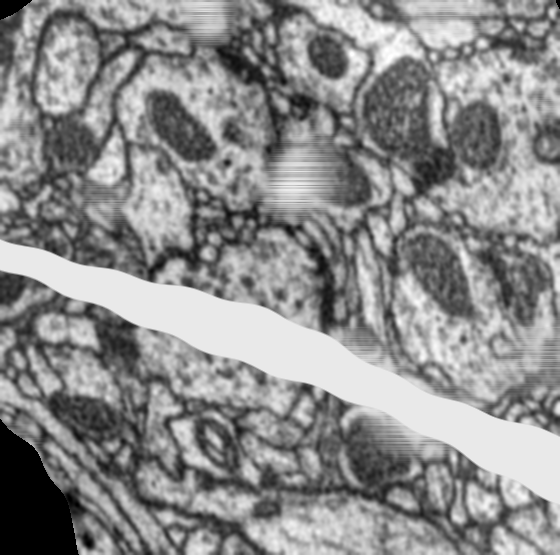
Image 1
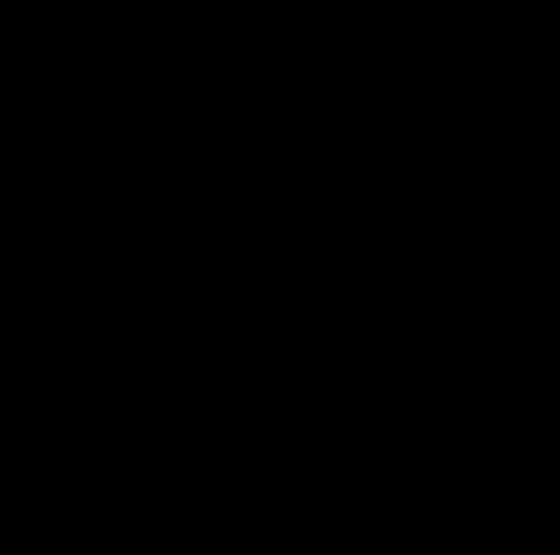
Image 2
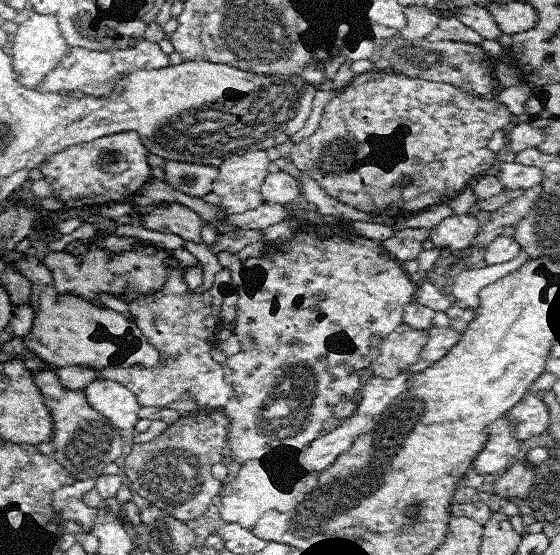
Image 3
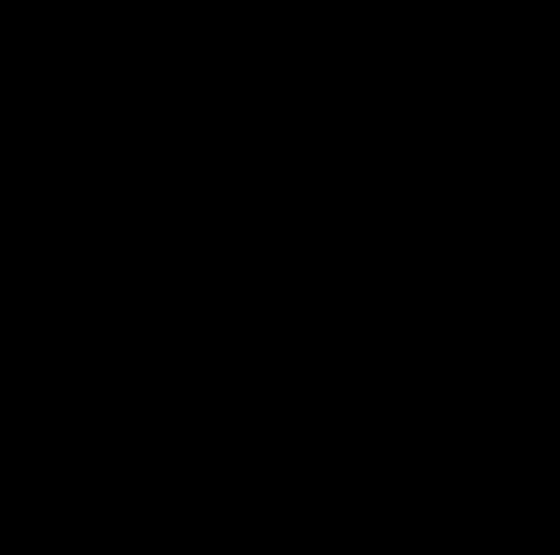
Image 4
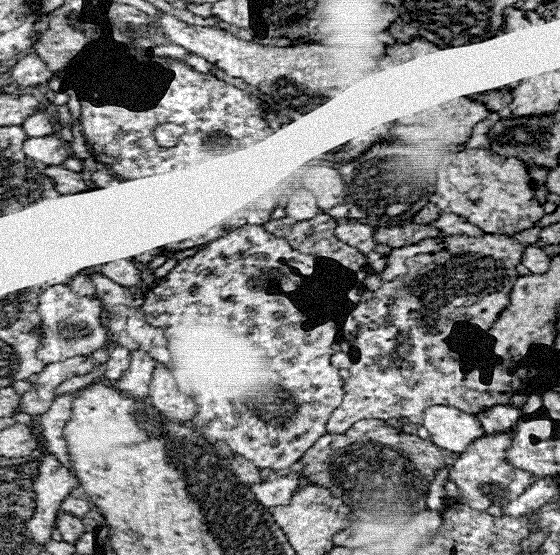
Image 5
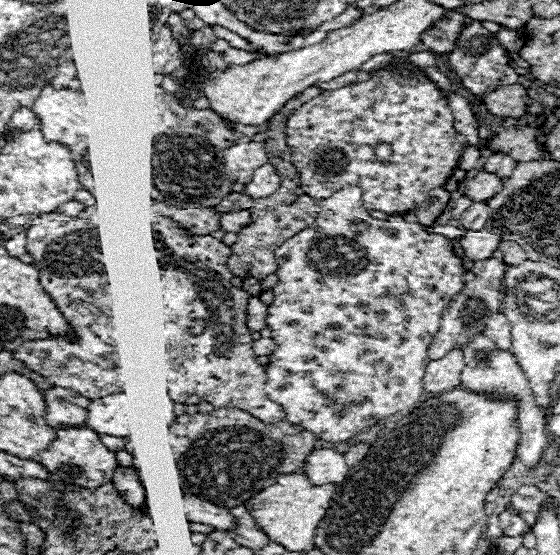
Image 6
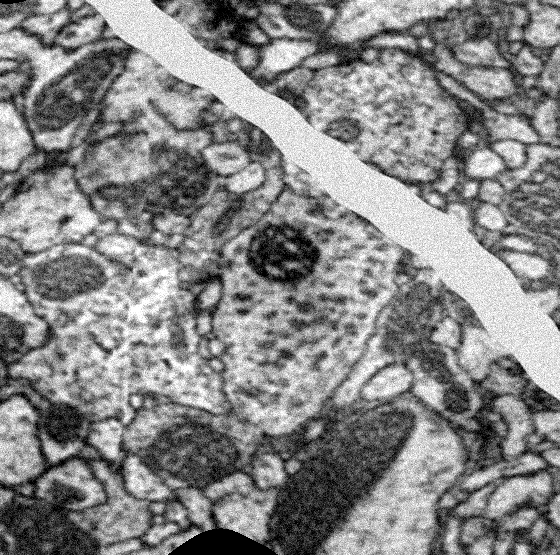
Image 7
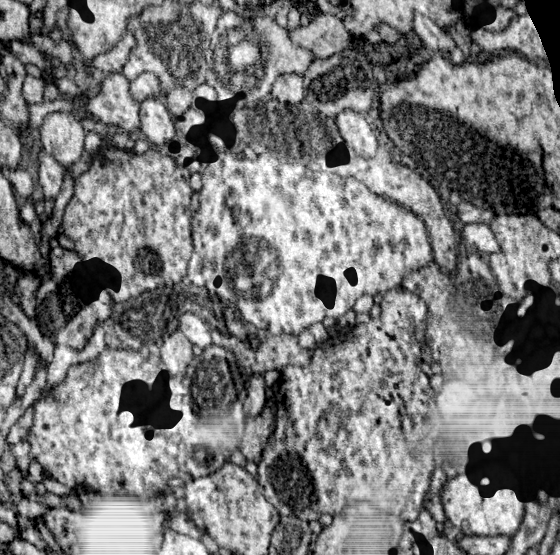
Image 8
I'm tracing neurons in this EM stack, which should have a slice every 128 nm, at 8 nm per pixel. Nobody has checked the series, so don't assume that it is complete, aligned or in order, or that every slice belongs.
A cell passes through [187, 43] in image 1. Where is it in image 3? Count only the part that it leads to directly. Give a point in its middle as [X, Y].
[19, 327]

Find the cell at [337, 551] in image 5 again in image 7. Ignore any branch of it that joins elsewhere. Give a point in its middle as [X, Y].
[200, 508]

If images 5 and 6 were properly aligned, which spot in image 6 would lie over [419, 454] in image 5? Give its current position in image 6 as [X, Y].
[178, 438]

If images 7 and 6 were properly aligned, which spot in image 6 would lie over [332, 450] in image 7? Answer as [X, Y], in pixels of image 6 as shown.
[390, 446]

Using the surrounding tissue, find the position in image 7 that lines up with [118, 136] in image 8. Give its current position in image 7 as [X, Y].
[468, 129]

